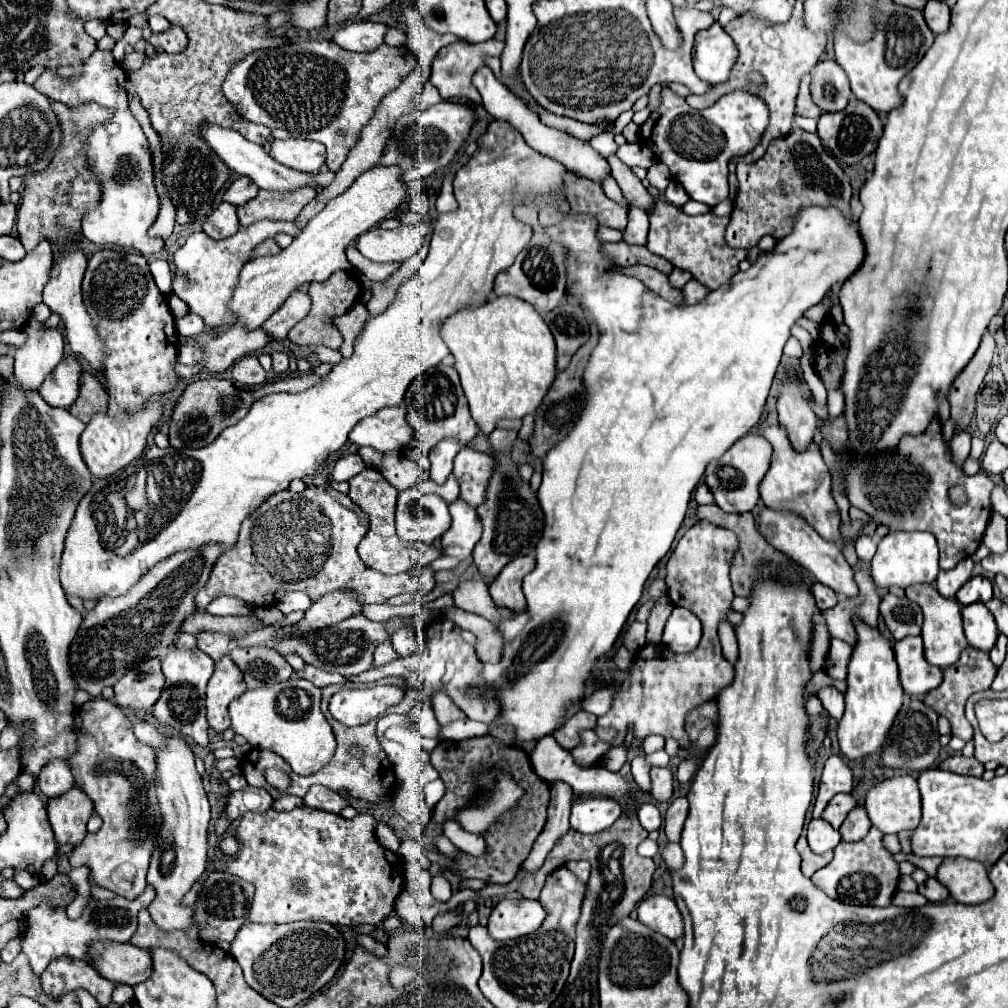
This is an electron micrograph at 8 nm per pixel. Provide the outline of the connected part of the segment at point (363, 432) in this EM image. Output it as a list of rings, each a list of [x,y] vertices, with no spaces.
[[[388,407],[364,417],[364,421],[352,429],[348,439],[358,447],[370,445],[382,453],[406,447],[412,439],[412,427],[406,421],[406,407]]]

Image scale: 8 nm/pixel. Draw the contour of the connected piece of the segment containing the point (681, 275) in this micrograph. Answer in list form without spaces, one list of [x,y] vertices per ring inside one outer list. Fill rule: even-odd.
[[[674,269],[670,273],[670,283],[672,283],[672,287],[678,287],[678,289],[682,289],[690,279],[692,279],[692,275],[686,271],[680,271],[680,269]]]

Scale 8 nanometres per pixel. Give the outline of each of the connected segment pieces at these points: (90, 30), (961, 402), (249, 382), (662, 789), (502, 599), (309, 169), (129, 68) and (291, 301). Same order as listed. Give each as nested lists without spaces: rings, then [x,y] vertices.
[[[100,19],[86,21],[86,33],[94,39],[102,39],[106,35],[106,21],[100,21]]]
[[[984,333],[976,355],[970,359],[970,365],[966,365],[958,373],[958,377],[952,385],[952,391],[948,391],[948,401],[952,407],[952,419],[958,423],[958,429],[966,429],[972,415],[974,415],[976,393],[982,385],[986,371],[990,369],[994,347],[996,347],[994,337],[990,333]]]
[[[248,355],[248,357],[238,359],[232,365],[230,373],[232,373],[234,381],[238,385],[244,385],[244,387],[256,387],[256,385],[262,385],[266,381],[266,371],[258,363],[256,355]]]
[[[652,767],[650,769],[652,777],[652,797],[656,801],[668,801],[674,793],[674,773],[668,767]]]
[[[526,555],[526,557],[516,557],[514,561],[510,561],[500,575],[490,583],[490,593],[492,599],[498,605],[504,605],[506,609],[514,611],[514,613],[524,613],[526,609],[526,599],[522,593],[522,579],[524,575],[528,575],[536,565],[534,555]]]
[[[310,139],[274,141],[270,155],[286,167],[306,173],[318,173],[326,161],[324,145]]]
[[[132,52],[131,54],[126,55],[126,72],[134,72],[142,66],[144,60],[144,53]]]
[[[296,289],[296,293],[292,293],[292,297],[288,297],[288,301],[284,301],[284,305],[280,305],[280,309],[276,309],[276,313],[272,313],[272,317],[268,317],[268,321],[264,321],[262,327],[274,337],[274,341],[282,341],[286,339],[286,333],[304,315],[308,315],[308,309],[310,309],[308,293]]]

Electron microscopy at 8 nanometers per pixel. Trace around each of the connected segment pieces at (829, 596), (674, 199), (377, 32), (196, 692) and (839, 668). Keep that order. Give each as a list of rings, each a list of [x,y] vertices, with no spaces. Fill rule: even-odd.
[[[818,581],[810,587],[810,591],[812,591],[814,599],[816,599],[818,609],[830,609],[830,607],[834,607],[838,603],[838,595],[832,593],[832,589],[828,589],[826,585],[822,585]]]
[[[670,181],[670,185],[664,191],[664,197],[666,197],[666,201],[674,203],[676,207],[682,207],[690,199],[688,193],[684,193],[684,189],[680,187],[680,183],[676,183],[676,181]]]
[[[352,21],[342,25],[334,33],[334,43],[344,47],[346,51],[374,51],[384,43],[384,35],[388,31],[388,25],[374,23],[374,21]]]
[[[172,649],[162,659],[162,673],[166,677],[164,691],[152,709],[152,717],[160,725],[172,727],[184,737],[192,737],[200,747],[208,745],[208,723],[206,723],[206,685],[214,673],[214,661],[200,649]]]
[[[830,639],[830,649],[824,661],[824,671],[834,679],[846,679],[846,665],[852,655],[852,647],[840,639]]]

